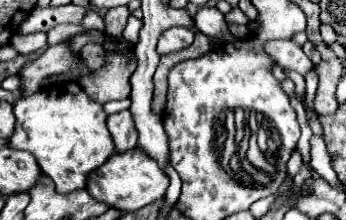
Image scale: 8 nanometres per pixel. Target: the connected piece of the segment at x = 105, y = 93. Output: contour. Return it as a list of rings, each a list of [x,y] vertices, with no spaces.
[[[106,54],[106,64],[96,72],[80,76],[78,84],[98,104],[106,104],[110,100],[122,100],[130,96],[128,78],[132,76],[134,68],[136,60],[128,62],[124,60],[124,56],[114,58]]]

